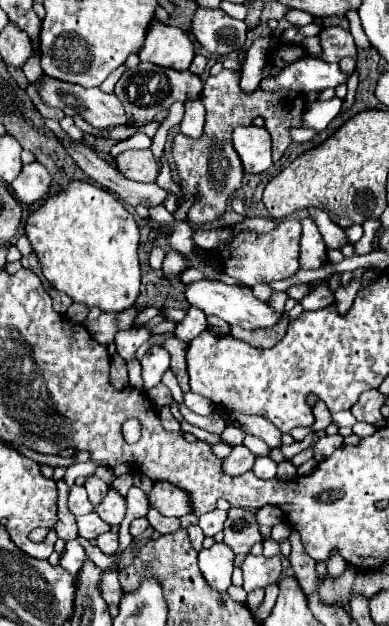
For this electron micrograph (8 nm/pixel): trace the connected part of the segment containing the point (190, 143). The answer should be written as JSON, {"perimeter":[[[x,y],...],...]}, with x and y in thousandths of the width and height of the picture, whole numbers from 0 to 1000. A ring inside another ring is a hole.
{"perimeter":[[[573,110],[558,123],[537,123],[522,136],[517,161],[532,174],[527,187],[527,216],[517,222],[476,222],[476,216],[455,216],[440,235],[450,264],[455,264],[455,283],[465,299],[465,315],[455,327],[470,327],[470,321],[496,318],[491,334],[481,337],[486,356],[548,356],[563,347],[578,343],[584,321],[620,302],[625,286],[625,264],[614,248],[599,241],[594,212],[604,203],[645,200],[656,187],[681,190],[681,203],[692,206],[699,224],[699,256],[712,259],[725,249],[738,232],[748,228],[748,203],[774,203],[774,184],[784,177],[789,158],[784,152],[763,152],[753,145],[671,145],[656,142],[650,149],[625,149],[614,139],[614,120],[604,113]]]}

